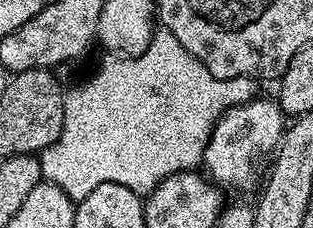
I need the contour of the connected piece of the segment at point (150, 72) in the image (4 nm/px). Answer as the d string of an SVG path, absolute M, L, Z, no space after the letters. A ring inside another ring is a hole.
M165 29L155 30L147 51L140 56L106 58L91 79L63 94L64 129L56 142L40 155L43 180L60 185L75 201L88 197L92 189L100 189L105 183L124 185L145 197L168 177L195 170L202 163L202 154L206 152L218 118L229 107L247 103L259 94L259 84L248 77L212 77L212 73L176 41L173 33Z

